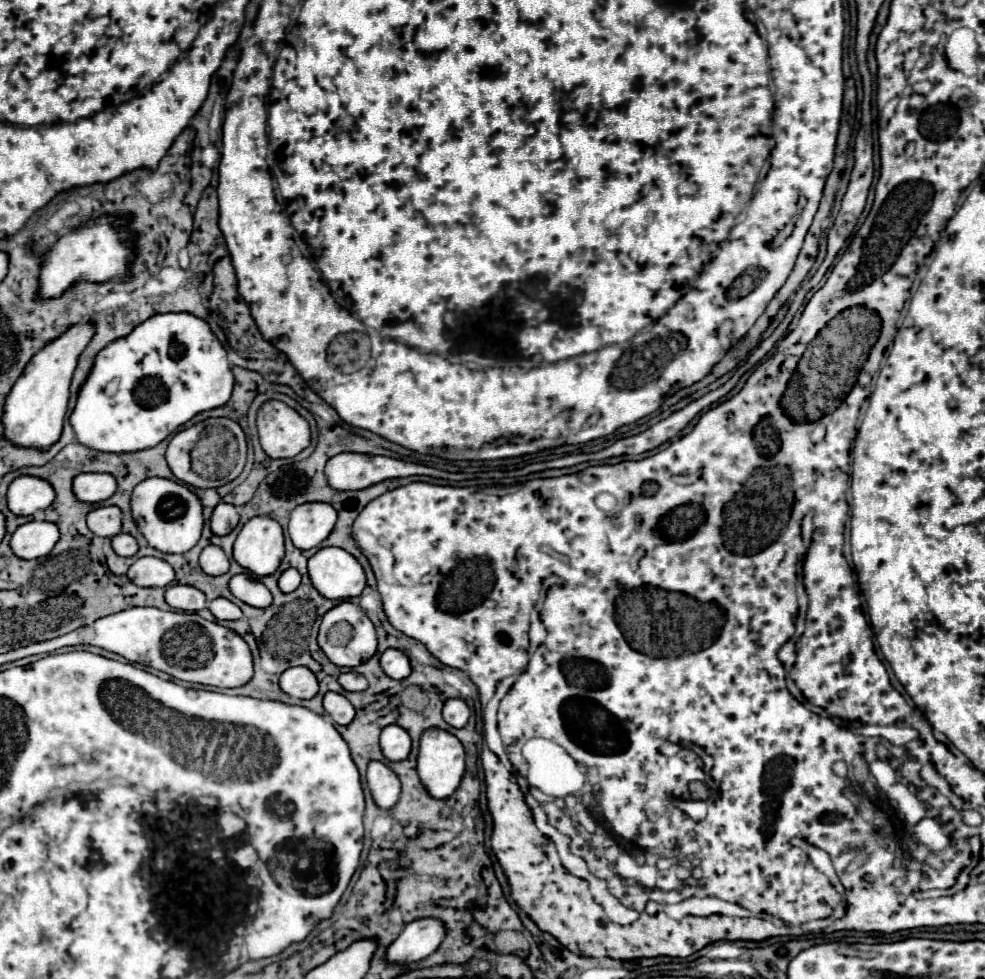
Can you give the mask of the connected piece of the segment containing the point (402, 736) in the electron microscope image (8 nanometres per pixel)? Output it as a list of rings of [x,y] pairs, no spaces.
[[[386,726],[380,734],[380,746],[388,760],[400,762],[410,754],[410,734],[402,726]]]

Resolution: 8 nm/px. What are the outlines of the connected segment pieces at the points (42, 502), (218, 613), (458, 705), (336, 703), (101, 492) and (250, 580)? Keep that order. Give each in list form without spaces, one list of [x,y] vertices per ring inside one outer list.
[[[18,476],[8,488],[8,508],[18,516],[32,516],[52,504],[56,492],[48,480],[36,476]]]
[[[226,598],[212,600],[208,604],[208,610],[216,616],[216,620],[240,620],[242,618],[242,610]]]
[[[448,698],[448,702],[444,702],[444,710],[442,710],[444,720],[454,726],[454,728],[462,728],[468,722],[470,716],[470,708],[462,698]]]
[[[328,692],[324,694],[324,710],[332,716],[332,720],[336,724],[350,724],[354,720],[354,706],[348,702],[348,698],[344,698],[338,692]]]
[[[90,472],[90,474],[78,474],[74,478],[74,494],[82,502],[102,502],[110,498],[116,492],[116,478],[112,474],[104,472]]]
[[[236,574],[230,580],[230,592],[254,608],[268,608],[272,604],[270,590],[250,574]]]

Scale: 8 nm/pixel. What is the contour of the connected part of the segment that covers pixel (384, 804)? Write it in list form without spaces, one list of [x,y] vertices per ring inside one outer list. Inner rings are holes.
[[[372,760],[368,764],[366,780],[368,780],[368,788],[374,796],[374,802],[384,810],[394,808],[394,804],[398,802],[398,796],[400,796],[400,780],[396,778],[396,774],[386,764]]]

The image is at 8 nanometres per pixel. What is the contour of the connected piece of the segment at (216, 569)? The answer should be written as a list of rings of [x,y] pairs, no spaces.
[[[206,546],[200,554],[200,568],[210,576],[220,576],[228,572],[228,558],[220,546]]]

